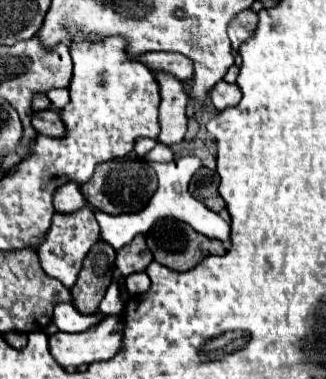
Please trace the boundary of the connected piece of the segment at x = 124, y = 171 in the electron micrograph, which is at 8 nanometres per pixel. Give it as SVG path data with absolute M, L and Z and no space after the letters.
M131 152L125 158L115 158L105 164L99 164L91 180L85 182L85 186L81 186L81 194L85 196L87 204L95 210L107 214L125 214L141 210L151 200L155 188L157 188L157 176L153 166L143 158L139 158L135 152Z

